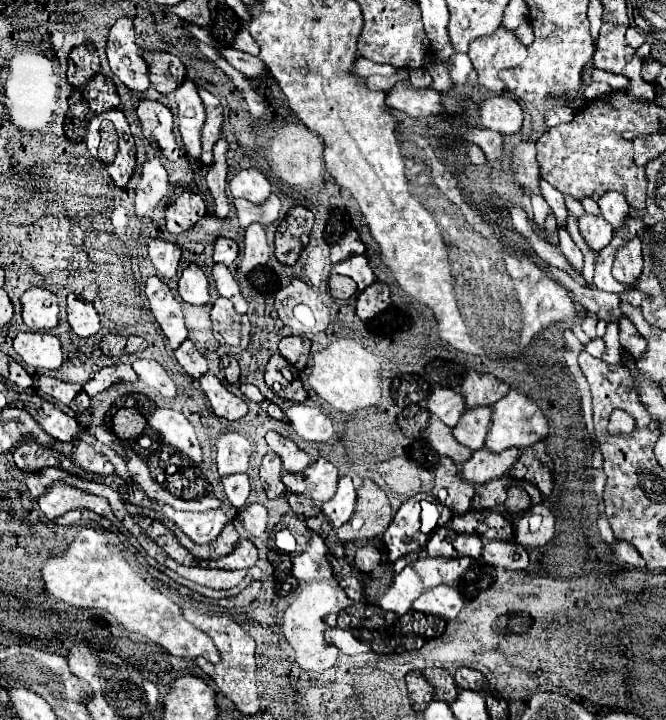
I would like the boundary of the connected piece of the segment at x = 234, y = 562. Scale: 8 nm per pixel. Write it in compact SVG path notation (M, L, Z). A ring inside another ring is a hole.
M240 540L234 548L232 554L218 558L218 560L210 560L208 568L226 568L226 570L236 570L236 568L252 568L258 560L258 550L250 540Z

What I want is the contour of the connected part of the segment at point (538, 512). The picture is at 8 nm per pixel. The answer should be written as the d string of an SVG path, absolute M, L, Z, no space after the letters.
M536 504L514 520L514 544L530 550L544 546L554 536L554 514L548 506Z

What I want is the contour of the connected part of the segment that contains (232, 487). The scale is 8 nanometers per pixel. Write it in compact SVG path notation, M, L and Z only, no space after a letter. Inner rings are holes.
M232 474L232 476L222 478L222 484L224 484L224 492L226 492L228 502L236 510L244 508L246 506L246 500L248 500L248 492L250 492L248 476L246 474Z

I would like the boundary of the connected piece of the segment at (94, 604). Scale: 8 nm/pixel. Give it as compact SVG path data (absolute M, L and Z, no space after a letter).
M80 528L78 538L68 546L64 556L46 558L42 576L46 588L52 596L78 606L78 608L102 608L110 612L128 632L138 632L152 642L166 648L172 656L180 658L206 658L208 662L218 664L220 656L210 636L200 632L196 626L184 620L182 608L169 598L169 587L179 588L167 575L168 584L150 584L140 578L130 564L124 560L122 552L108 544L106 536L94 528Z

